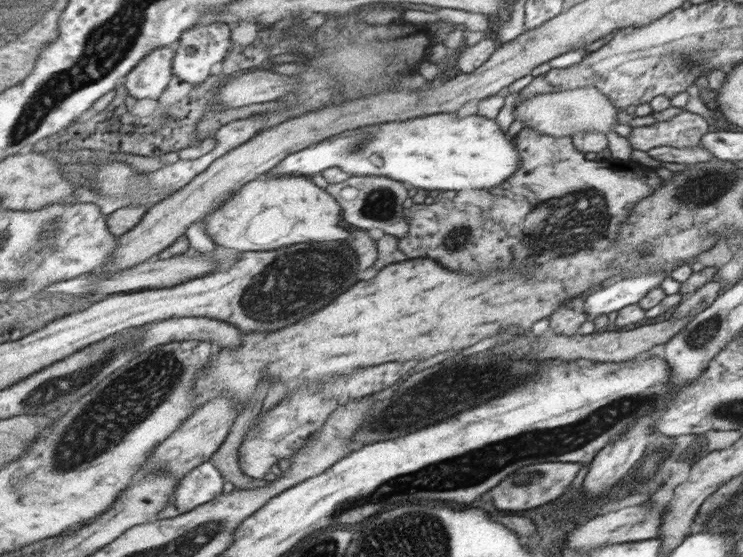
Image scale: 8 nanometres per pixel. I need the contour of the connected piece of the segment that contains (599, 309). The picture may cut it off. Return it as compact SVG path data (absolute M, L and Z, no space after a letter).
M645 271L631 277L623 277L615 284L603 285L586 296L583 311L589 319L599 314L609 314L631 303L637 303L650 290L668 276L668 271Z

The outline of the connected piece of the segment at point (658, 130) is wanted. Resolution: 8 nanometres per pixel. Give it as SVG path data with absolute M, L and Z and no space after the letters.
M682 109L666 121L632 128L627 142L631 149L645 152L658 147L681 149L695 147L706 132L707 122L703 117Z

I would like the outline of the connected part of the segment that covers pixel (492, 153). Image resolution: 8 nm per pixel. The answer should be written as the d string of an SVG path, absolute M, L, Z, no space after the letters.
M437 113L425 117L409 117L404 121L391 121L377 125L363 126L353 129L347 135L346 132L337 134L337 137L324 139L314 143L303 151L288 155L263 173L263 178L275 178L276 176L303 175L312 176L326 168L336 166L349 173L351 176L385 176L391 180L403 183L407 187L430 190L481 190L481 188L493 188L501 184L505 178L509 178L517 166L519 156L505 134L499 129L498 123L493 119L487 119L479 115L457 117L451 113Z

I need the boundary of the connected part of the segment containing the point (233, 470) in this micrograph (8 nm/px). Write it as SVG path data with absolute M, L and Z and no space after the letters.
M259 402L253 406L245 407L245 410L233 420L233 424L228 428L226 437L219 448L209 458L209 461L221 473L224 481L231 483L236 489L255 490L255 488L264 488L269 485L269 477L251 478L251 476L243 474L238 467L238 446L243 441L243 434L251 426L260 410L261 404Z

